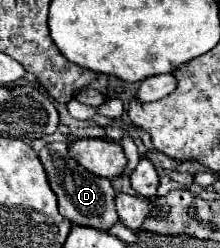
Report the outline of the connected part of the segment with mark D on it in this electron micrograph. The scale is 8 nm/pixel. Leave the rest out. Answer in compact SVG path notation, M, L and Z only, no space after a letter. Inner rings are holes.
M51 143L51 145L45 145L41 151L39 151L39 159L43 163L43 169L47 173L47 179L49 179L49 185L53 189L53 193L57 195L57 201L59 201L59 213L73 221L75 225L85 225L85 227L95 227L95 229L101 229L101 231L107 231L111 225L115 225L119 221L117 217L117 211L115 211L115 205L113 205L113 197L115 197L115 191L109 183L109 179L103 179L103 177L97 177L93 173L89 173L85 167L81 167L77 163L75 157L71 157L69 153L69 145L65 143Z

